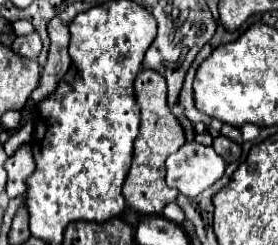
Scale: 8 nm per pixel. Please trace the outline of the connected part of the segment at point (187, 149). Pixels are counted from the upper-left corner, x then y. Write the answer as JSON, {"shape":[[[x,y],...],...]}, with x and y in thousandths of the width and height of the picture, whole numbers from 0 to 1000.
{"shape":[[[673,576],[601,641],[601,755],[637,771],[680,812],[701,812],[723,780],[788,739],[809,706],[809,657],[709,576]]]}

